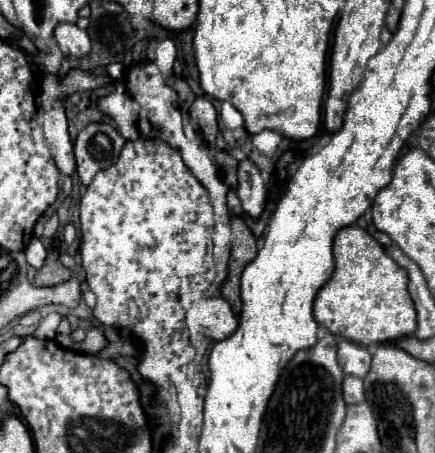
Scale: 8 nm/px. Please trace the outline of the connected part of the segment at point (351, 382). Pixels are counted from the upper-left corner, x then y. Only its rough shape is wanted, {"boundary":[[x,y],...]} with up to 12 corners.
{"boundary":[[347,374],[343,398],[347,404],[363,402],[363,380]]}

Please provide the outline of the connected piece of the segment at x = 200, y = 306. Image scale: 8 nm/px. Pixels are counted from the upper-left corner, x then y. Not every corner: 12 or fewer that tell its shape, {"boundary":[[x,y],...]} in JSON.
{"boundary":[[221,296],[187,312],[189,332],[215,342],[229,338],[239,318]]}

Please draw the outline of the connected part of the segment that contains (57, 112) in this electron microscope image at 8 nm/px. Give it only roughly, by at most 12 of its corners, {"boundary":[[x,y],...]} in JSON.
{"boundary":[[51,106],[43,132],[65,176],[75,172],[63,106]]}

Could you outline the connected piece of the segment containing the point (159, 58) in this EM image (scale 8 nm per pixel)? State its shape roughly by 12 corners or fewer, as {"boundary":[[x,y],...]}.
{"boundary":[[165,38],[157,44],[155,64],[163,74],[173,70],[177,48]]}

